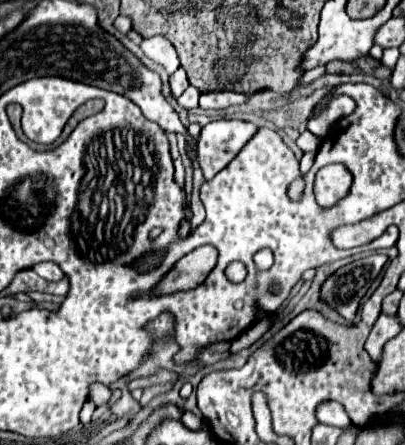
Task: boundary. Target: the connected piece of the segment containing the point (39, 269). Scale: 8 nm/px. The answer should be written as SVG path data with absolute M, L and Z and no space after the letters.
M49 261L35 265L33 271L35 271L37 275L41 275L45 281L51 281L51 283L57 283L57 281L61 281L61 279L65 277L65 273L59 269L59 265L49 263Z

